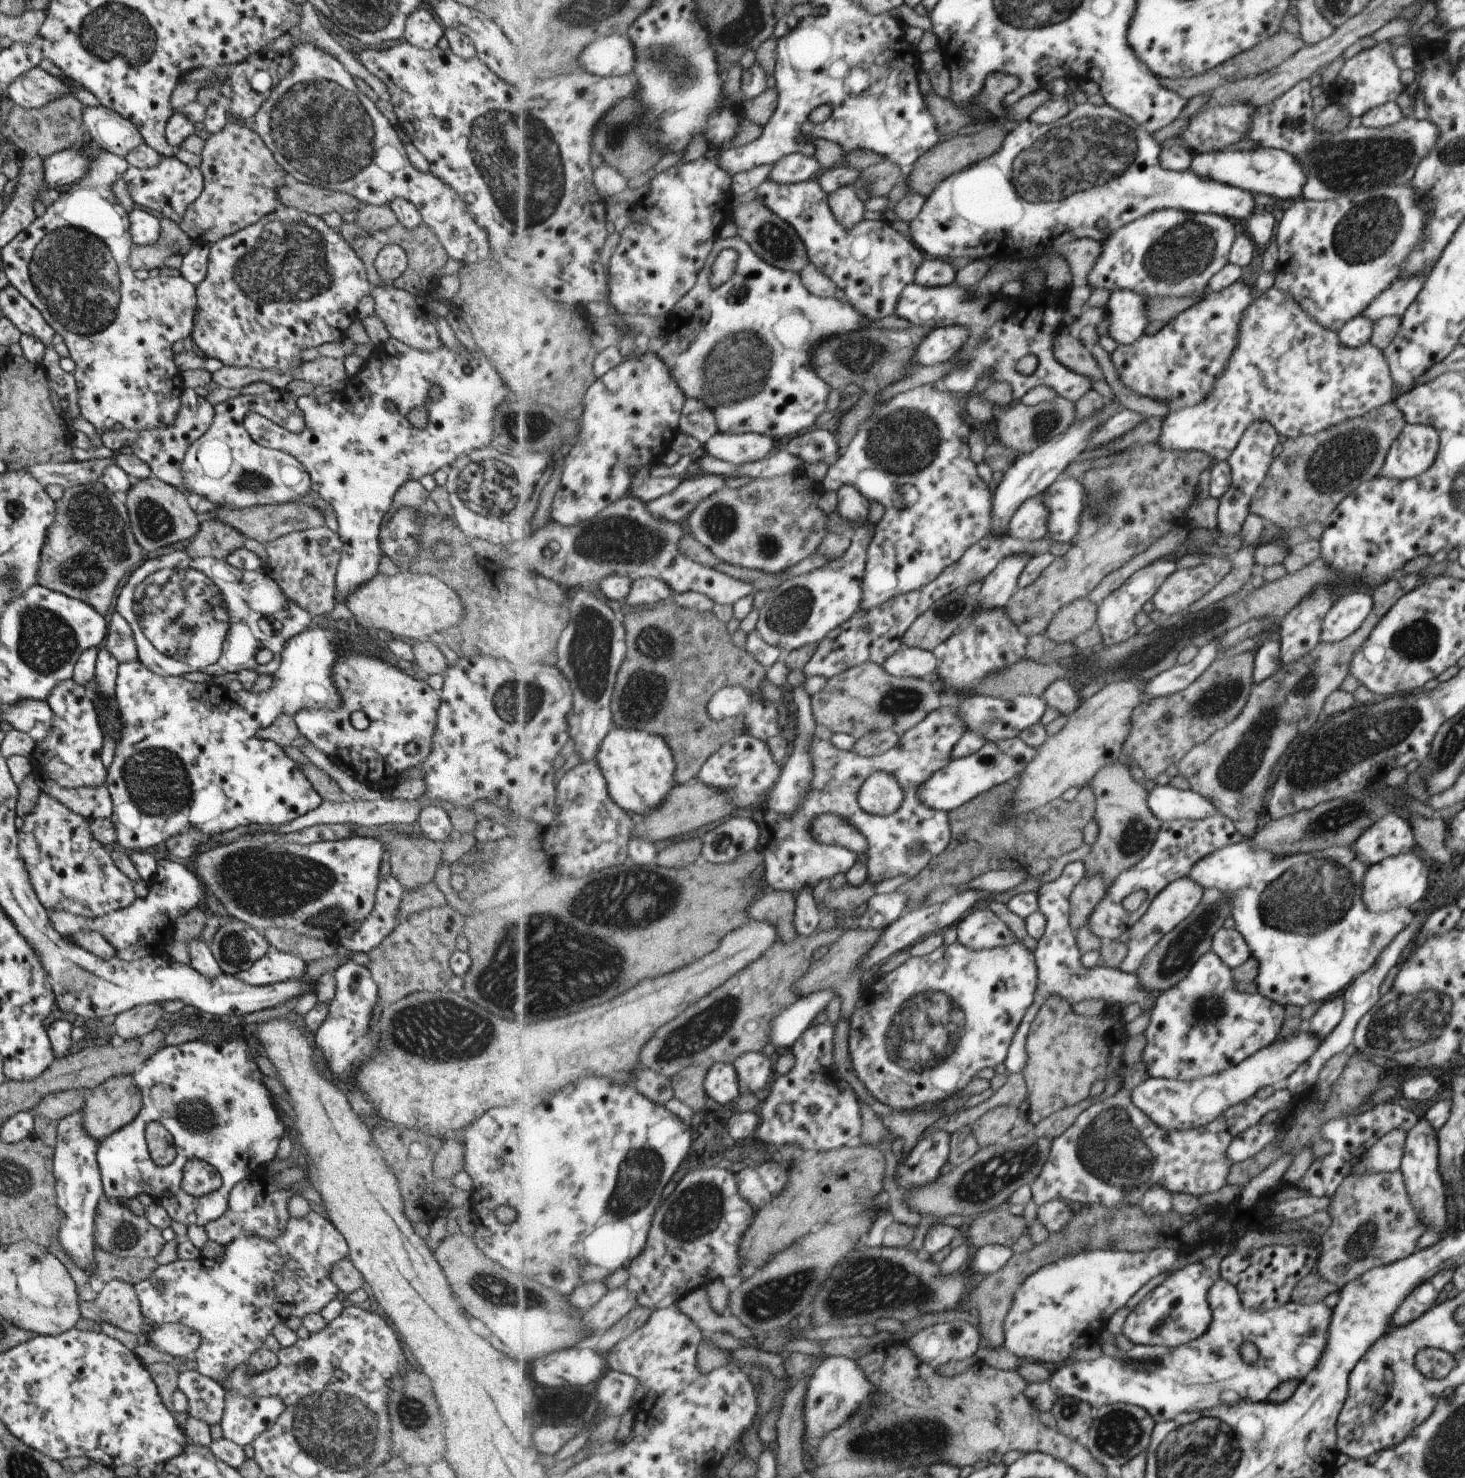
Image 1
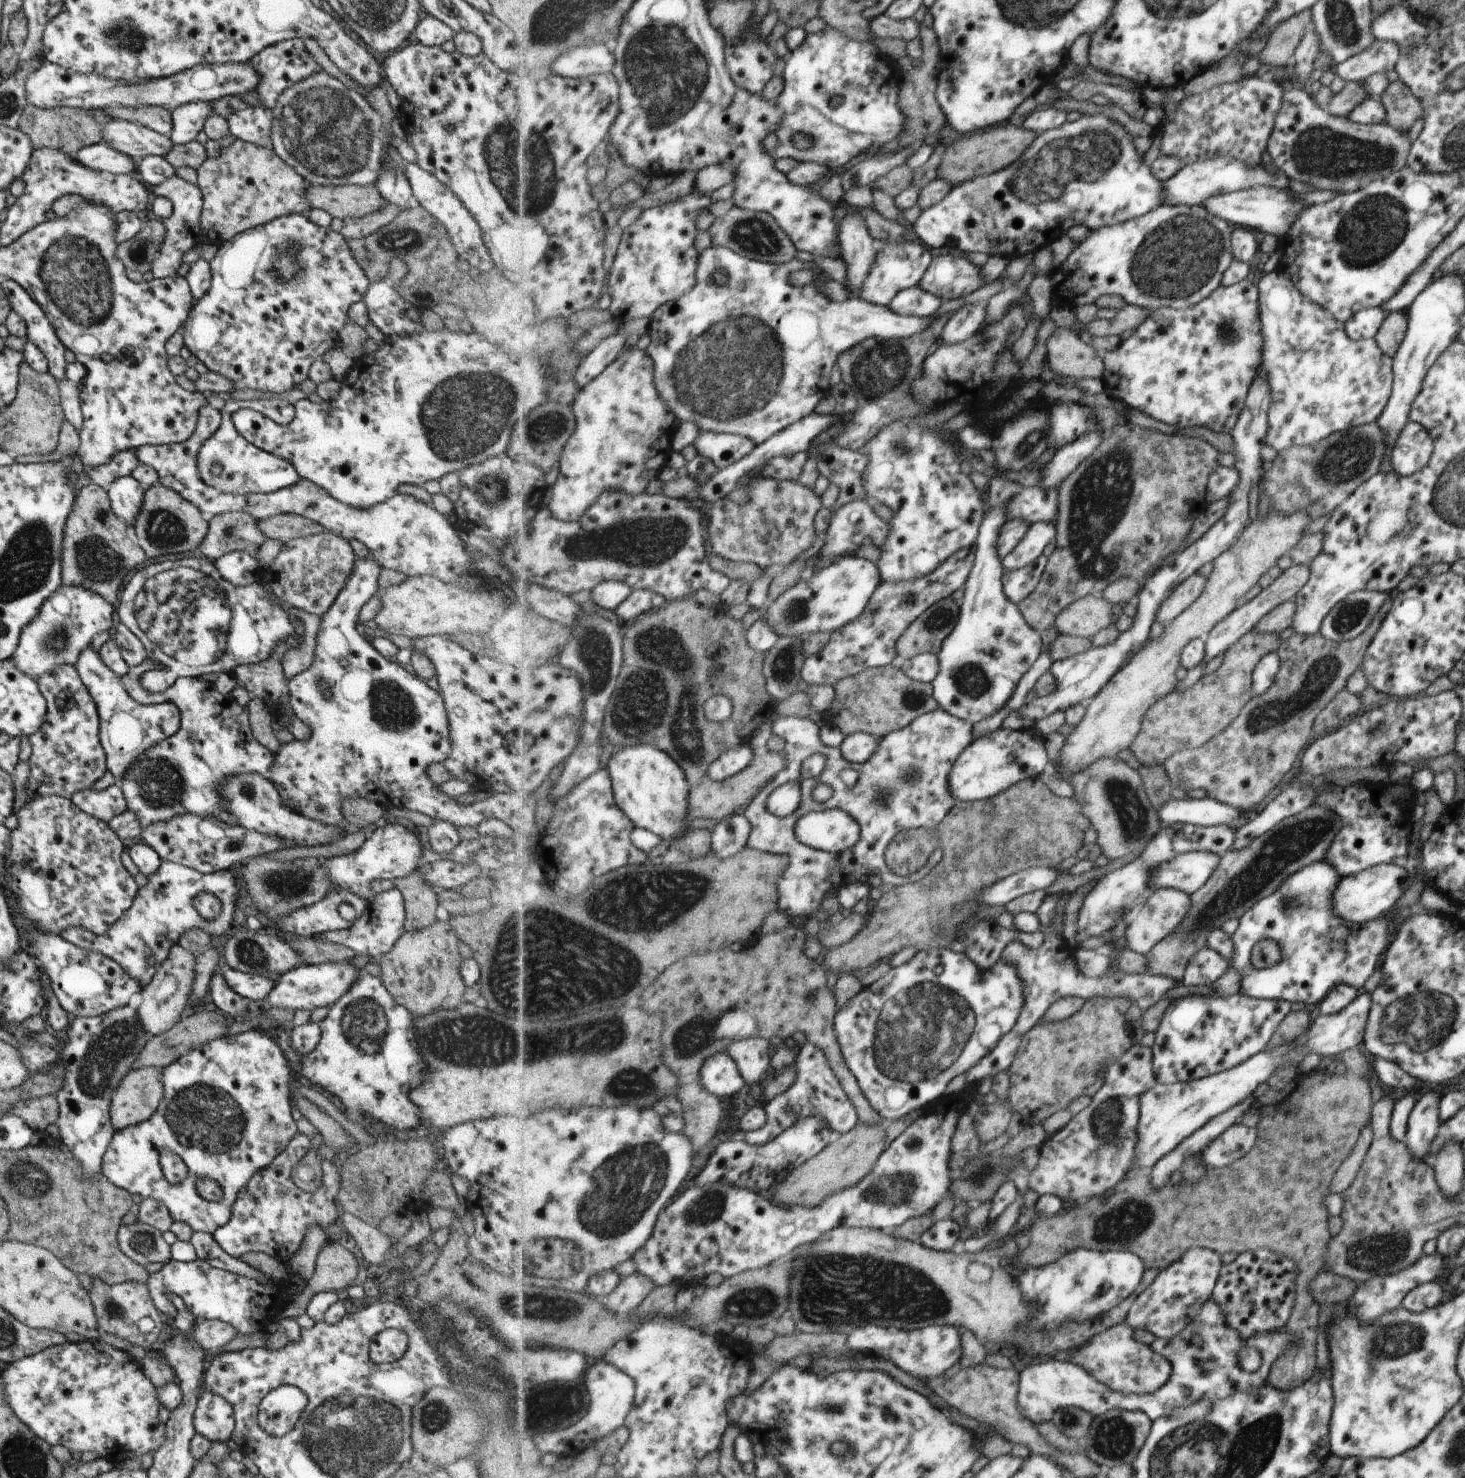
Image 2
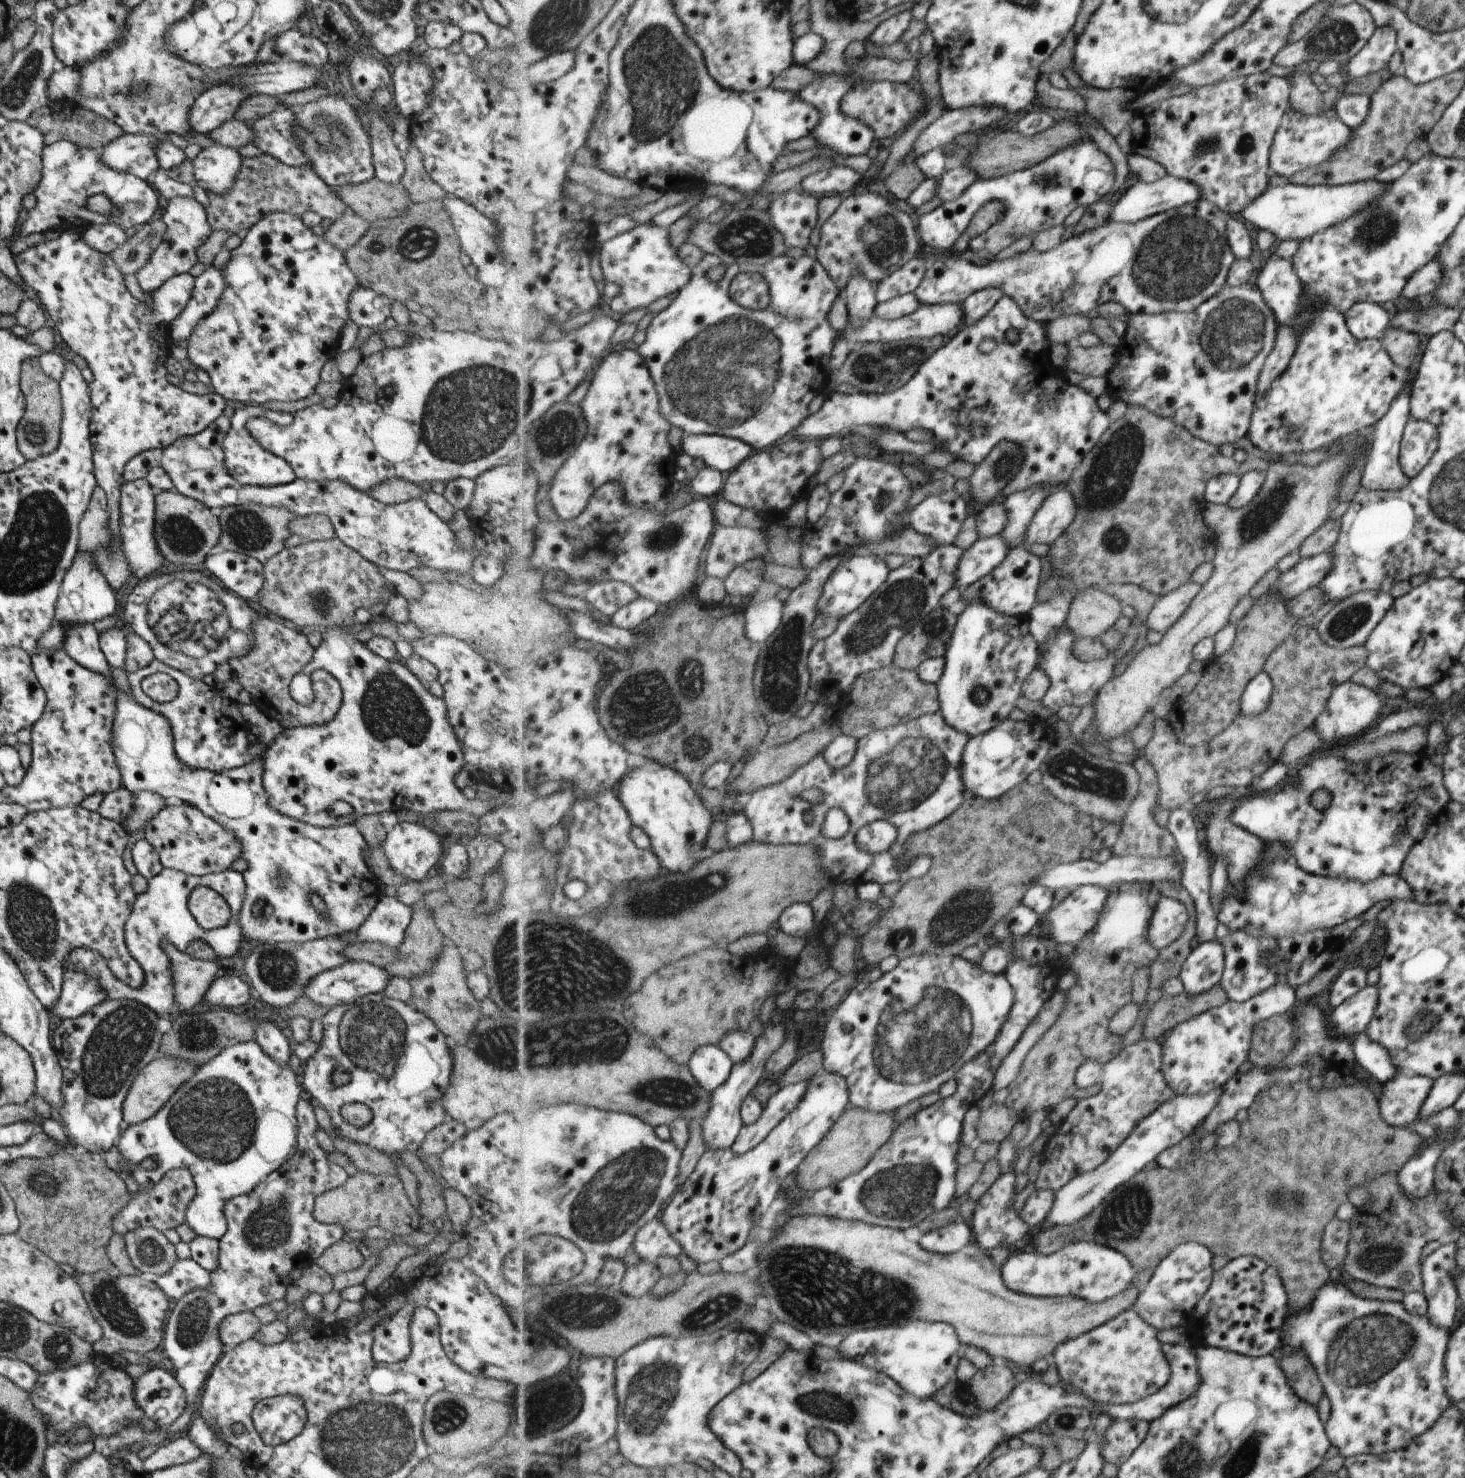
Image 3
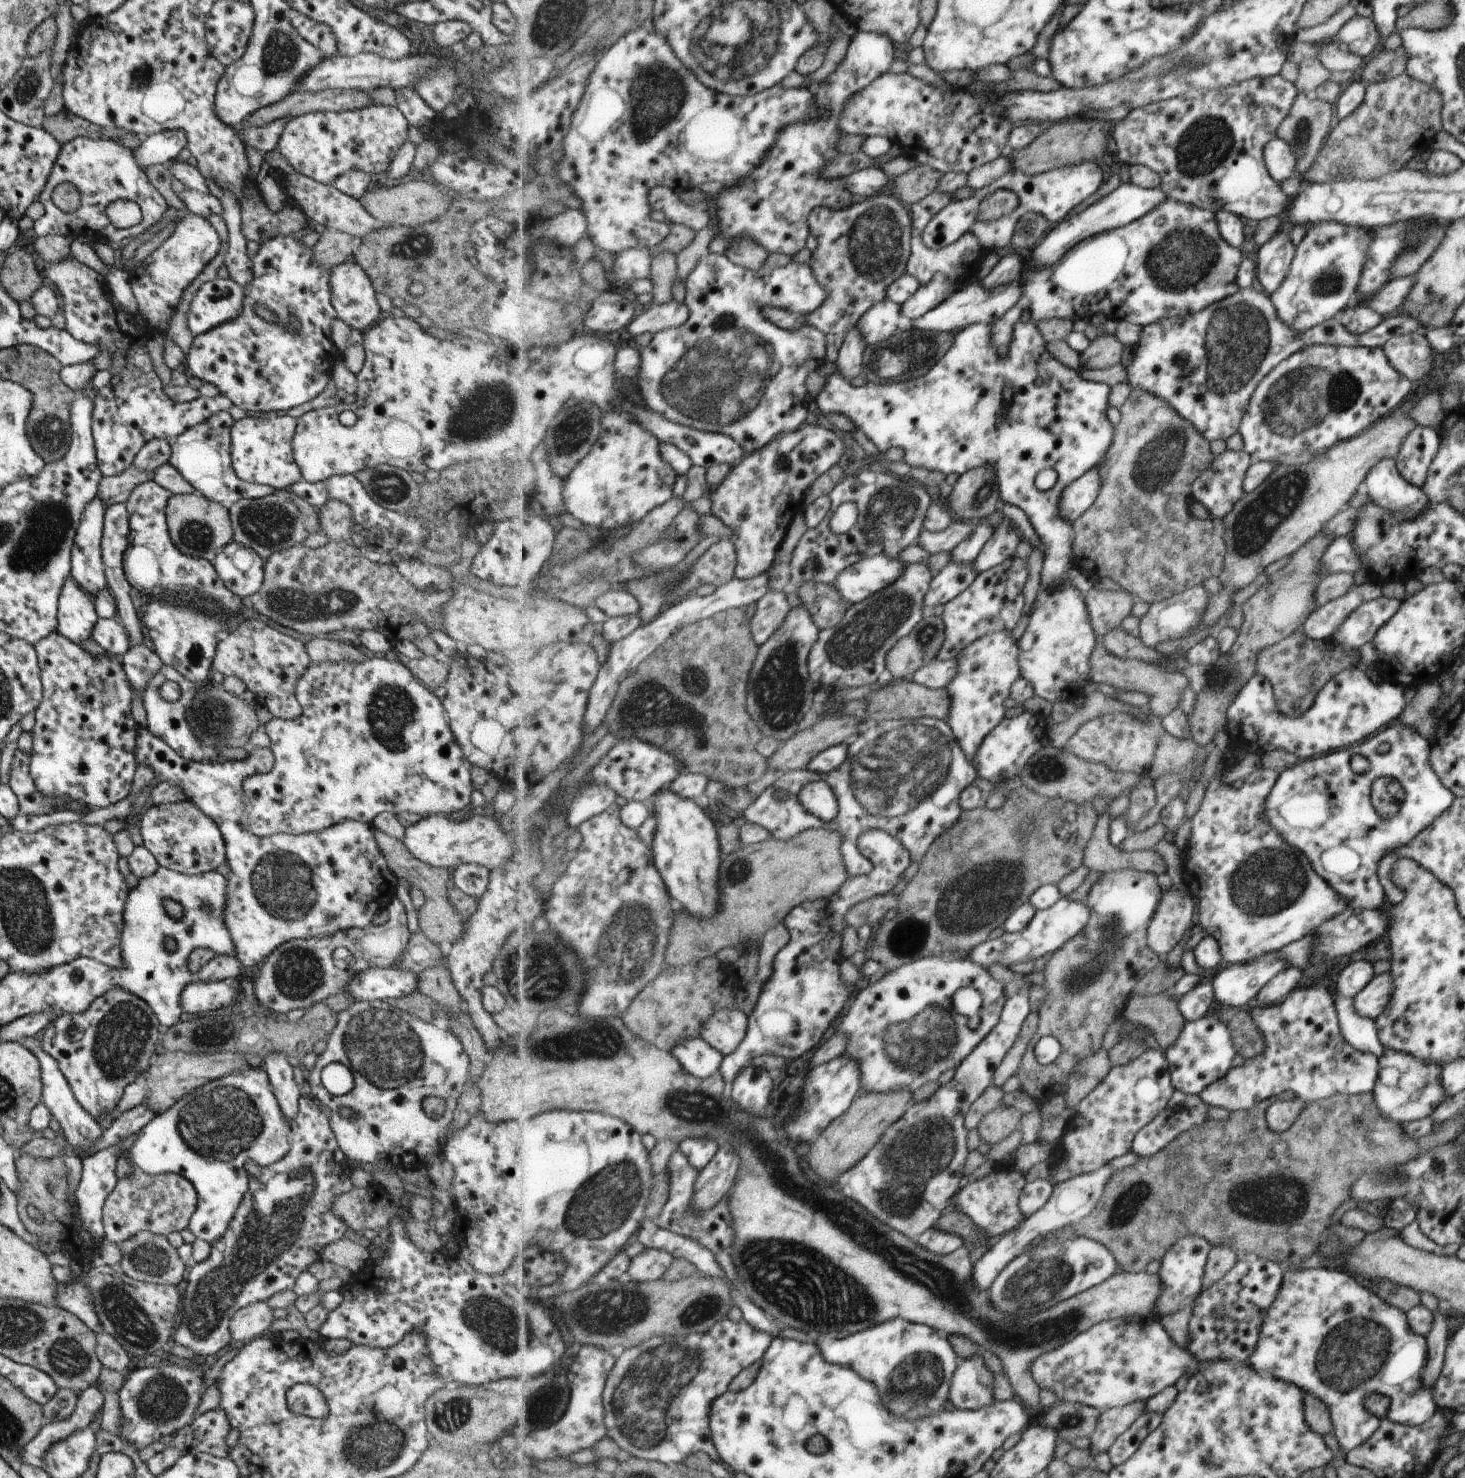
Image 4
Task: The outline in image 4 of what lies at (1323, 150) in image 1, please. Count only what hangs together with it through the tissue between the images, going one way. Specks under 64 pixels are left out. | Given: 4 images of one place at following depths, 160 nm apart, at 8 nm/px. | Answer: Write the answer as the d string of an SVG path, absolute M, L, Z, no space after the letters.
M1279 137L1269 140L1264 148L1263 157L1269 176L1277 184L1280 184L1285 178L1293 176L1295 160L1292 150L1284 140L1281 140Z

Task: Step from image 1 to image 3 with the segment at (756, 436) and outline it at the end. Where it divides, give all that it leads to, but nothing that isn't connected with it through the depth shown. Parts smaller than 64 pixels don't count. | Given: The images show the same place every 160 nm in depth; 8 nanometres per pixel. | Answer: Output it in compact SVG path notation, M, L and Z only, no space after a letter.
M685 432L681 450L694 458L702 458L707 467L720 470L724 474L733 472L754 452L745 441L723 434L696 434Z

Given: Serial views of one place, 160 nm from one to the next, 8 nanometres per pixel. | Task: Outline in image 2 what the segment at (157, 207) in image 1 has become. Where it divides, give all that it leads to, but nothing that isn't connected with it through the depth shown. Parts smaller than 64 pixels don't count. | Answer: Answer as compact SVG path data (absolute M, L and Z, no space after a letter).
M173 176L156 187L148 188L148 190L151 200L157 196L163 196L172 204L171 214L166 218L162 218L161 221L165 227L165 232L160 244L160 251L153 257L150 264L151 274L156 280L175 275L175 271L182 263L184 252L195 246L197 242L204 241L207 238L200 230L199 217L202 209L202 194L197 187Z

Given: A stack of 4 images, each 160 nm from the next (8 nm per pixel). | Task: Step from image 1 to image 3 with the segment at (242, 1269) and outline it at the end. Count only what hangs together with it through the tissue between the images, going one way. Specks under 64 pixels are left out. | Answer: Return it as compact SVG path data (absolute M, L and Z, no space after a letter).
M177 1259L165 1274L157 1276L154 1284L159 1286L167 1300L171 1298L177 1301L189 1290L205 1290L209 1282L209 1272L203 1270L199 1264L190 1259Z

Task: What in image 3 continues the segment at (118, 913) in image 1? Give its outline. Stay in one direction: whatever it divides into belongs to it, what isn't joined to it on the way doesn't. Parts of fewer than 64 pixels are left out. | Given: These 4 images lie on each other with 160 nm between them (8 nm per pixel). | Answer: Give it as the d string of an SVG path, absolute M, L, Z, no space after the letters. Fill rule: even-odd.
M162 868L162 870L152 878L147 880L145 892L135 896L132 908L127 920L123 924L123 942L127 951L137 965L141 968L143 974L143 984L139 988L129 988L119 982L111 972L105 960L89 948L73 948L68 955L67 966L75 968L95 980L99 980L101 988L105 990L107 999L133 1000L149 1008L158 1018L163 1018L167 1022L173 1023L177 1014L175 1000L173 1000L173 988L171 988L171 970L169 970L169 960L163 953L160 944L162 942L171 943L180 951L185 951L187 944L193 940L203 940L215 955L220 959L233 956L243 950L243 939L241 935L241 926L239 926L239 910L243 902L245 886L242 874L227 869L225 871L204 876L190 876L175 869ZM195 886L207 886L214 892L217 892L229 908L230 918L225 926L215 929L202 930L191 917L187 909L187 900L189 894Z

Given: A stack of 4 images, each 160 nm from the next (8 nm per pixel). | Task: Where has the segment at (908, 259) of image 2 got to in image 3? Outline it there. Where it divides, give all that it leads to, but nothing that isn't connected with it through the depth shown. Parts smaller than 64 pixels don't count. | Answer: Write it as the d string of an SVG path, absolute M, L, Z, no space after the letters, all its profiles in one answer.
M924 256L911 259L906 265L903 265L903 268L890 274L878 284L878 302L884 303L898 296L914 293L923 282L928 267Z

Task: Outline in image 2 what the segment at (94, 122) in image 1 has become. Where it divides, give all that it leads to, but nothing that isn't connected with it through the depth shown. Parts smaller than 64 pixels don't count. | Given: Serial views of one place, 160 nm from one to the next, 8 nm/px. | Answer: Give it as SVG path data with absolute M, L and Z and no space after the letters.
M113 118L102 126L101 142L129 155L133 160L146 156L165 158L174 145L168 136L159 134L142 124Z

